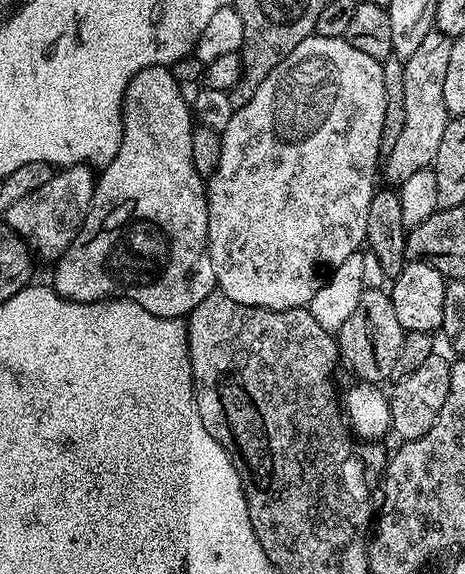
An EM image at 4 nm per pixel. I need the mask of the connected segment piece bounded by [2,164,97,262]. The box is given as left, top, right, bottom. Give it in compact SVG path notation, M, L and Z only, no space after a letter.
M73 164L70 168L57 171L45 185L33 193L18 198L13 205L3 209L3 223L9 224L21 236L37 257L49 262L60 259L64 251L74 242L86 222L86 214L96 193L97 177L87 164Z

